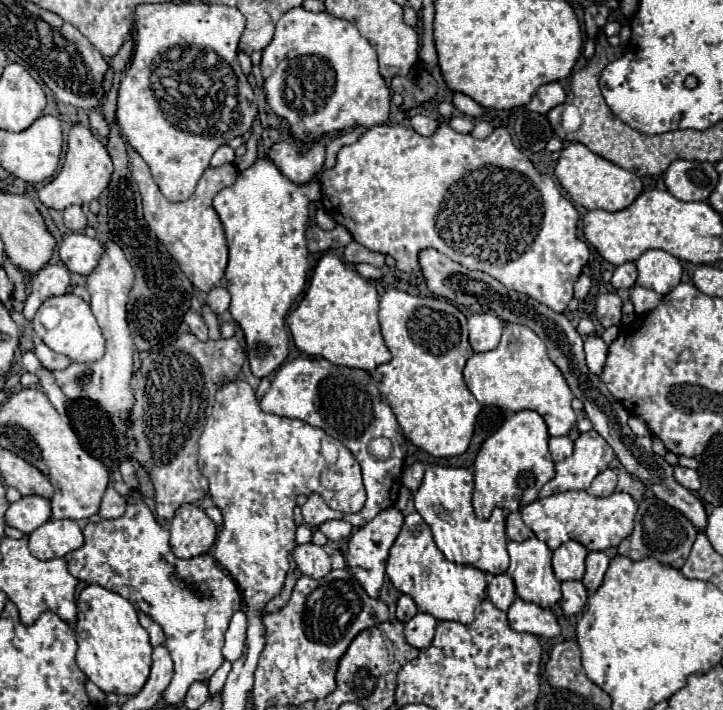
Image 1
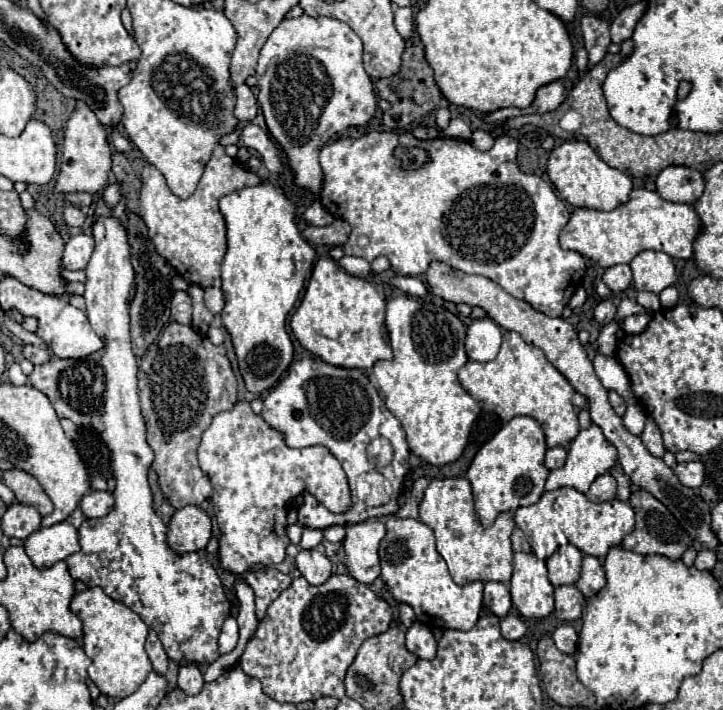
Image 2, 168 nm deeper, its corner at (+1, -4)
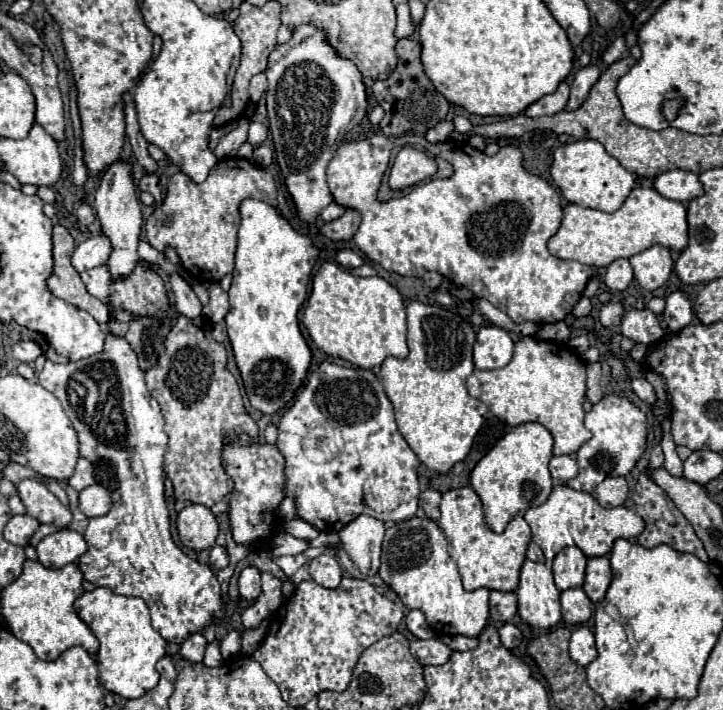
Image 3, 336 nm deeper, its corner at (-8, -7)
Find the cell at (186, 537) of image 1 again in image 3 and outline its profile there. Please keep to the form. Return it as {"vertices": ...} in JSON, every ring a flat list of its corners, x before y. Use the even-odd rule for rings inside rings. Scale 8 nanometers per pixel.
{"vertices":[[188,505,178,513,176,529,184,547,202,551,210,549,218,537,218,523,204,505]]}

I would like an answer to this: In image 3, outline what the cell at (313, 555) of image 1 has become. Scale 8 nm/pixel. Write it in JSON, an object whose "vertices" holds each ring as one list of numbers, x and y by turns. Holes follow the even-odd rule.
{"vertices":[[324,553,324,555,318,555,316,559,310,561,310,575,318,585,334,589,340,585,342,569,340,569,336,557,330,557]]}

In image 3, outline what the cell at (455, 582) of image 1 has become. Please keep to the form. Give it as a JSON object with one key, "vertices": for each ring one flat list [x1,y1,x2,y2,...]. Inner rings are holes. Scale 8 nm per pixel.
{"vertices":[[412,517,406,521,398,521,386,529,384,543,382,543,382,565,380,565,378,575,382,577,384,583,388,583,396,591,396,595,400,597,400,601,408,609,420,609,426,615,426,623,432,627,432,631,438,637,444,637,444,635,478,637,488,623,488,595,490,595,490,591,488,589,466,591,462,587,458,567,452,561,452,557,448,555,446,535,438,527,438,523,428,517,424,517,424,519]]}

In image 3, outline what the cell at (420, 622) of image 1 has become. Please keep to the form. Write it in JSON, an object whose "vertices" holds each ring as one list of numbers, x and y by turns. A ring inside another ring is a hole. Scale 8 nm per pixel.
{"vertices":[[432,637,432,639,416,639,410,643,410,653,418,659,420,665,442,665,450,659,452,655,452,649,442,643,438,637]]}

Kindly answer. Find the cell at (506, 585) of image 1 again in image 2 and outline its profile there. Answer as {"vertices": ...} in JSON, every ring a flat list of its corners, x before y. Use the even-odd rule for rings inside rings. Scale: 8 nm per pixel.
{"vertices":[[485,582,485,594,483,594,483,604,489,612,495,616,503,618,509,614,513,608,511,604,511,594,509,588,503,582]]}

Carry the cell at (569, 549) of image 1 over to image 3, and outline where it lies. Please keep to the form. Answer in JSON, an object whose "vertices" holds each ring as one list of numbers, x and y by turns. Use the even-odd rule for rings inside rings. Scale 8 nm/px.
{"vertices":[[566,547,556,555,556,563,552,563,554,583,560,591,582,587,586,571,586,557,578,547]]}

